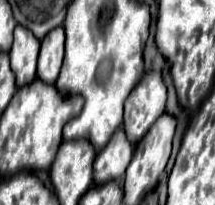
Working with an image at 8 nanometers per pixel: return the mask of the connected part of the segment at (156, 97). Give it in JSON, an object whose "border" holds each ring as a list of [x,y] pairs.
{"border":[[[150,70],[134,86],[132,94],[126,98],[124,104],[124,130],[132,144],[136,144],[148,132],[148,128],[164,112],[164,106],[166,106],[166,86],[162,74]]]}

